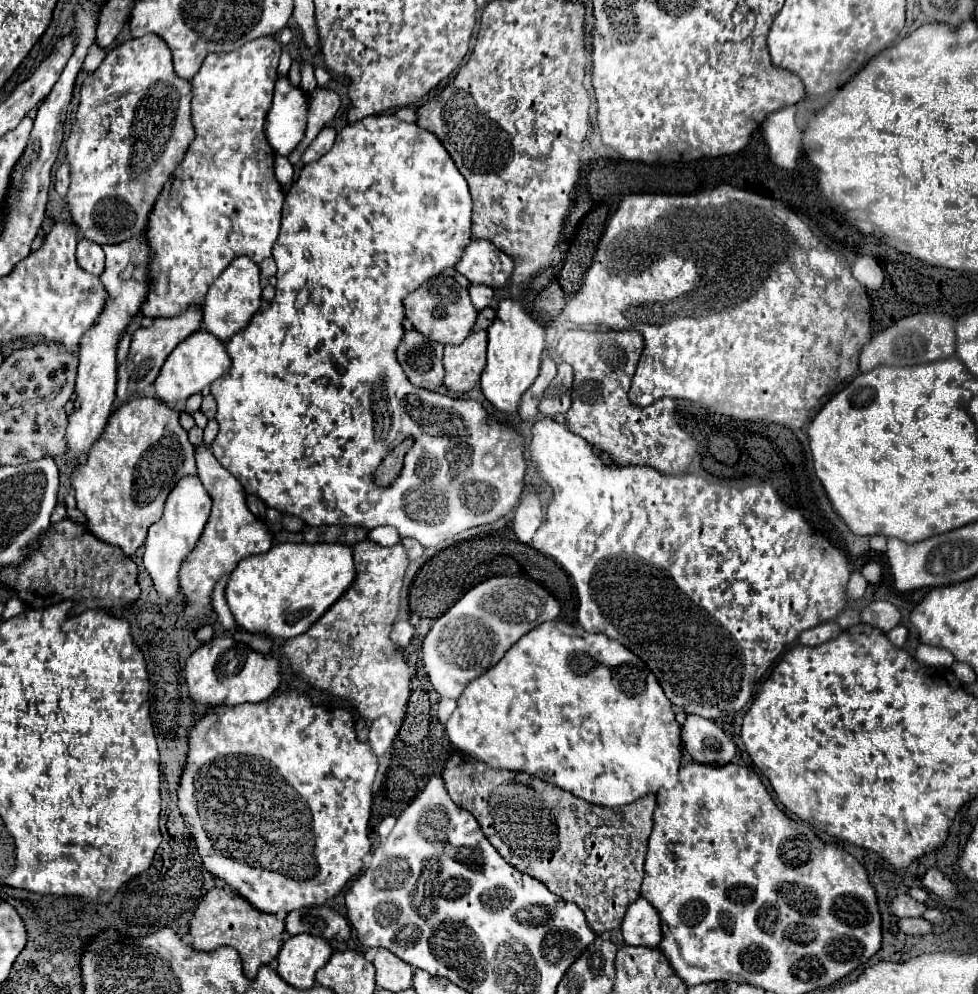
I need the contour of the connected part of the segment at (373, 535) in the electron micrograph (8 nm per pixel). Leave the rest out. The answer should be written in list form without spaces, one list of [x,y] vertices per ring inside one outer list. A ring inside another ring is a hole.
[[[375,527],[375,529],[369,531],[367,539],[375,541],[375,543],[379,543],[383,547],[393,547],[393,545],[397,545],[401,541],[401,537],[397,535],[397,531],[393,527]]]

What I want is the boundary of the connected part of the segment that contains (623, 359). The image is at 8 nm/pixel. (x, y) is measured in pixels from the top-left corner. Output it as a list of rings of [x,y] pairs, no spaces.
[[[567,331],[557,353],[575,369],[573,405],[565,415],[567,429],[583,437],[595,449],[609,453],[615,465],[647,465],[667,475],[685,475],[693,455],[697,453],[697,441],[689,437],[675,421],[673,399],[661,399],[647,409],[629,405],[623,399],[607,399],[603,393],[603,381],[609,373],[635,373],[639,355],[643,351],[643,337],[637,331]]]

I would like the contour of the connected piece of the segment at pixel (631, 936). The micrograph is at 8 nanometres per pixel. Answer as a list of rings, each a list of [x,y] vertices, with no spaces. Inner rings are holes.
[[[643,897],[631,903],[621,923],[621,933],[627,945],[657,949],[661,945],[661,923],[655,907],[651,907]]]

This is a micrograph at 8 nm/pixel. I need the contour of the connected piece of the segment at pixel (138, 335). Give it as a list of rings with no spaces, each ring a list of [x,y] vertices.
[[[191,307],[189,311],[185,311],[183,315],[177,317],[159,317],[155,319],[155,323],[151,327],[139,327],[133,333],[133,341],[127,353],[127,359],[117,367],[117,399],[121,403],[131,401],[139,395],[147,395],[159,375],[161,365],[165,363],[165,359],[169,357],[169,353],[185,339],[189,337],[193,331],[197,331],[201,327],[201,319],[203,313],[197,307]]]

